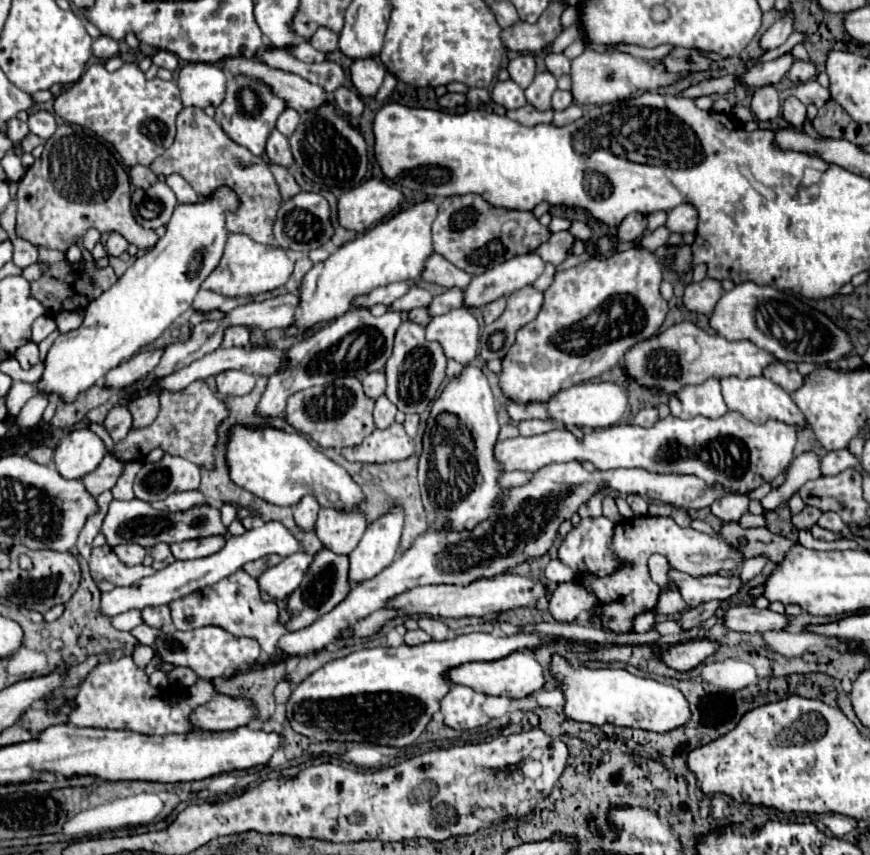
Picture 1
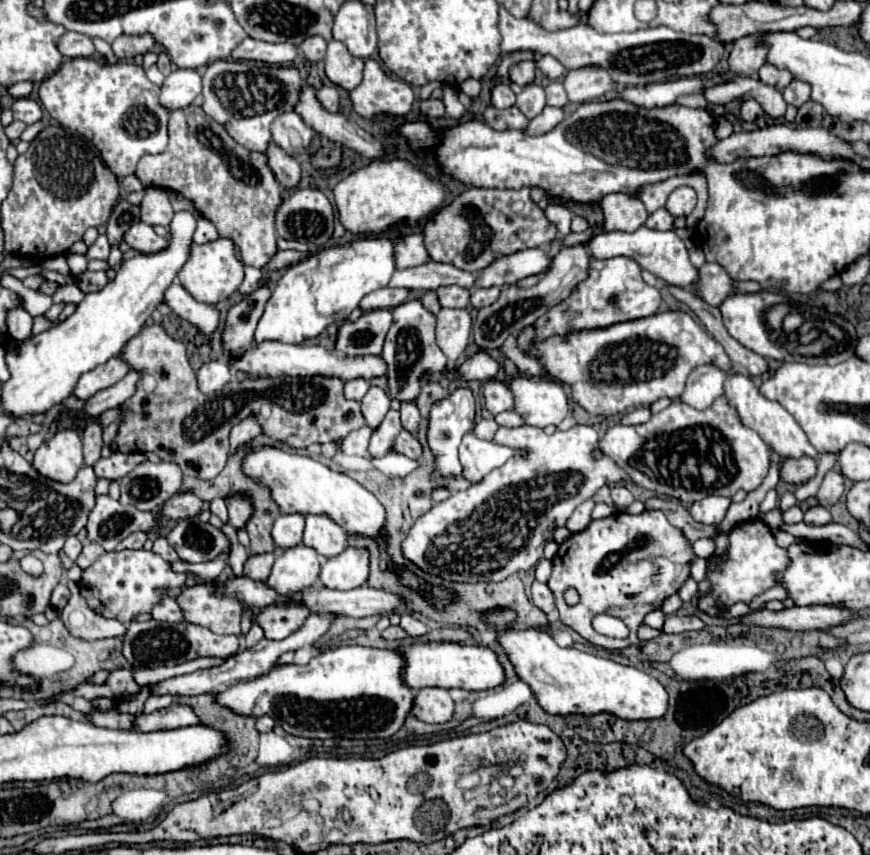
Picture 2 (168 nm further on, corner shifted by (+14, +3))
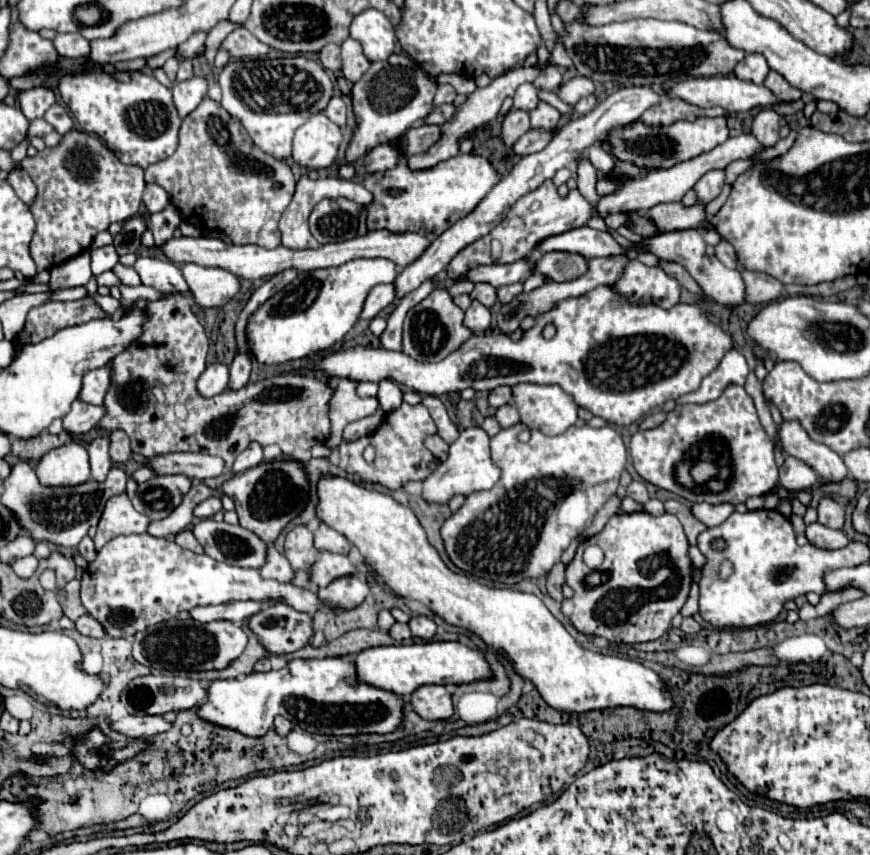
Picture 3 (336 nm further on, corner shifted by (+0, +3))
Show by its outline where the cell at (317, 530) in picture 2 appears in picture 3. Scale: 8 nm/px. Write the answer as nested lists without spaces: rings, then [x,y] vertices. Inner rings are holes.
[[[320,523],[318,529],[314,531],[314,545],[318,551],[332,551],[332,553],[340,553],[340,555],[348,555],[352,543],[340,535],[336,529]]]

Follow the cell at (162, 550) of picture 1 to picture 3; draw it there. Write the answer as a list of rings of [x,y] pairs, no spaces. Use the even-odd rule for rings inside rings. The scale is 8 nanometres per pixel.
[[[180,531],[174,541],[176,541],[180,547],[184,547],[184,549],[190,549],[190,551],[194,551],[194,553],[202,553],[202,547],[200,547],[200,543],[194,539],[192,531]]]

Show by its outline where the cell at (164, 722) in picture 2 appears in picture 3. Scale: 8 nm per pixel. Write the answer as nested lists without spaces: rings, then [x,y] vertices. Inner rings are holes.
[[[128,715],[112,723],[112,729],[132,739],[150,739],[154,735],[166,733],[170,727],[172,723],[166,721],[162,715]]]

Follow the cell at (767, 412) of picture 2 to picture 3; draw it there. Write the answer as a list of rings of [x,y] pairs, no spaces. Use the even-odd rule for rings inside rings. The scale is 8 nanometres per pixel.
[[[782,421],[782,425],[778,427],[778,435],[788,455],[816,469],[816,473],[826,481],[842,481],[848,475],[844,459],[830,447],[810,439],[800,421]]]

